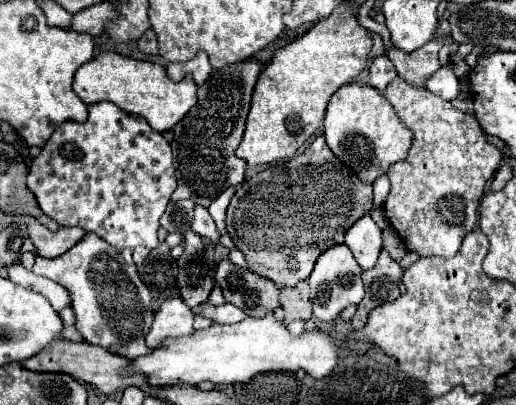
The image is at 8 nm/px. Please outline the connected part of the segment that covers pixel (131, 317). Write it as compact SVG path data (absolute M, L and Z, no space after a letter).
M87 232L81 242L57 258L43 260L37 256L33 272L71 292L71 308L77 318L75 326L89 344L103 346L105 350L125 358L151 354L151 348L145 344L145 336L153 324L151 292L141 282L137 268L123 264L123 258L115 248L111 248L111 244L93 232Z

